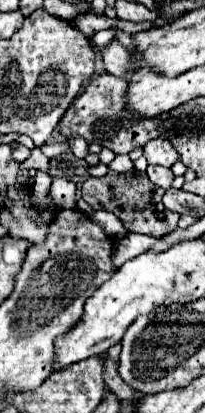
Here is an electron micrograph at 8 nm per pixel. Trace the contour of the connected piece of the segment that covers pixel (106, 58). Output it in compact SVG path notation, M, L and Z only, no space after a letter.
M118 39L104 45L100 53L102 53L102 63L104 63L106 73L116 75L116 77L130 77L134 73L134 65L130 61L128 49Z

